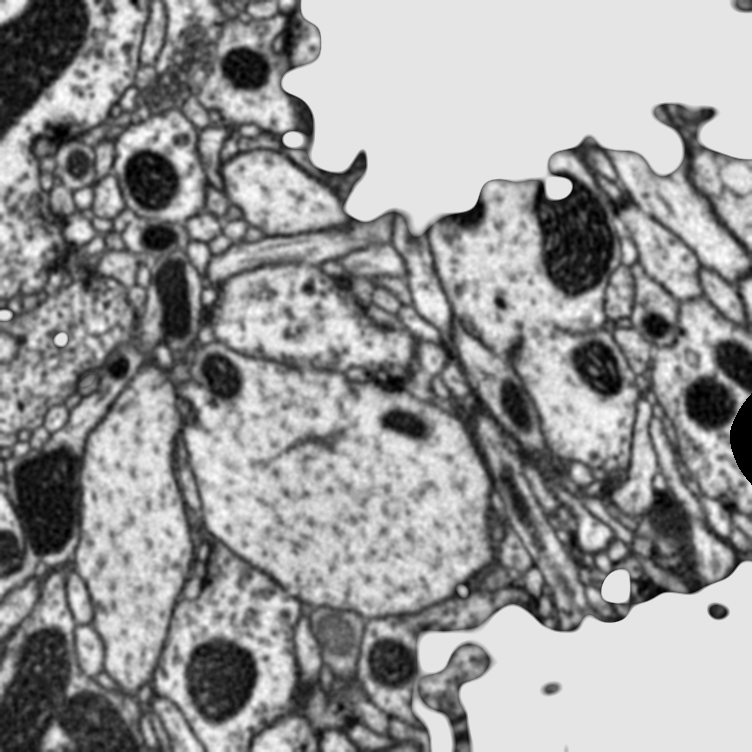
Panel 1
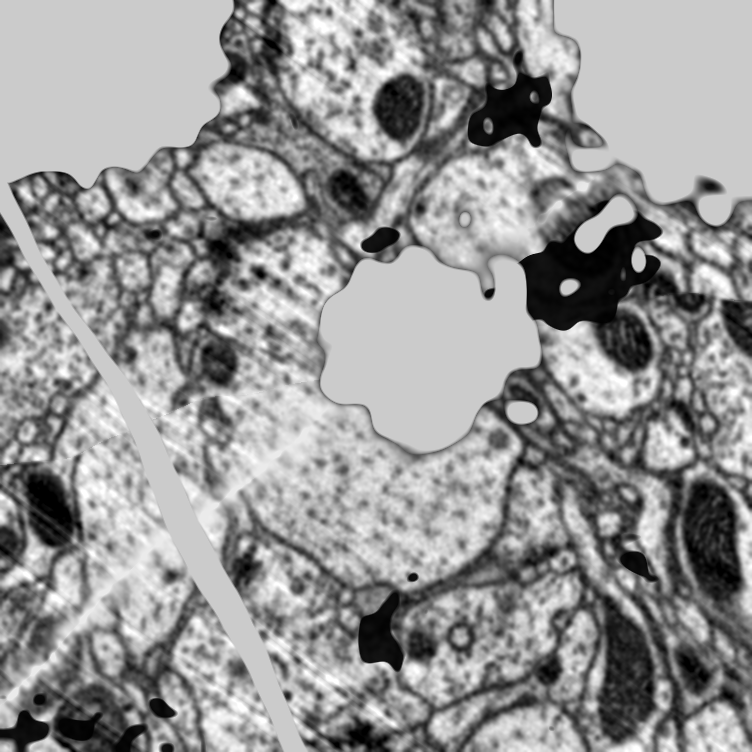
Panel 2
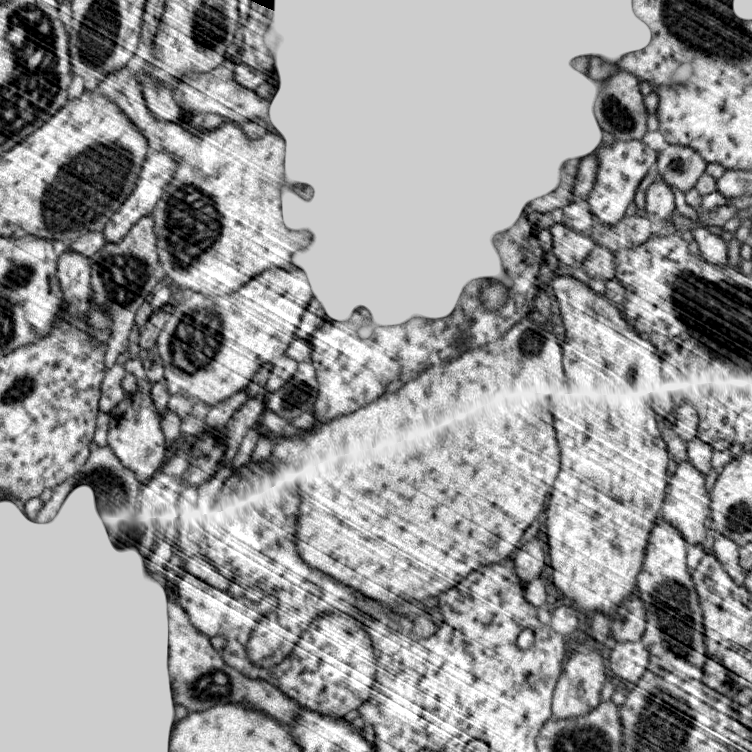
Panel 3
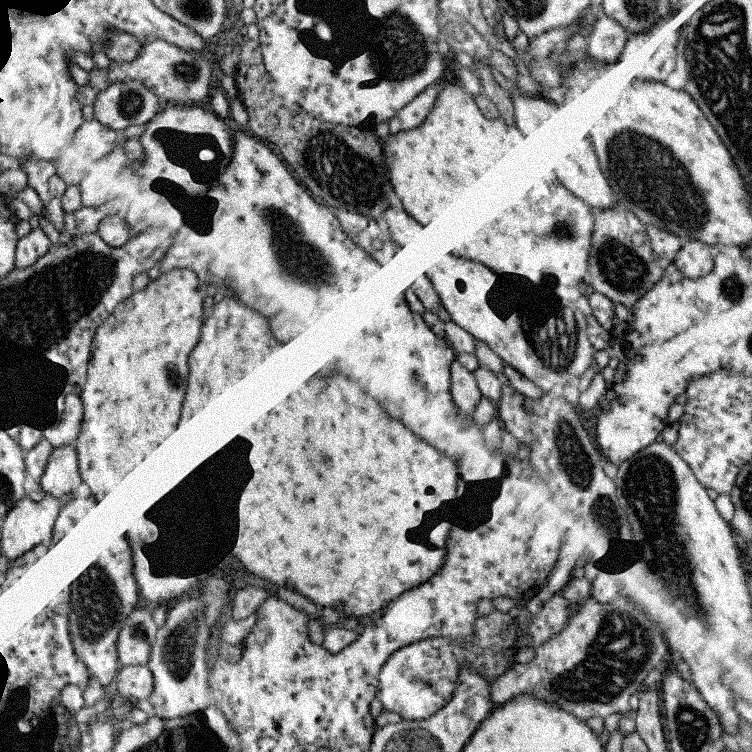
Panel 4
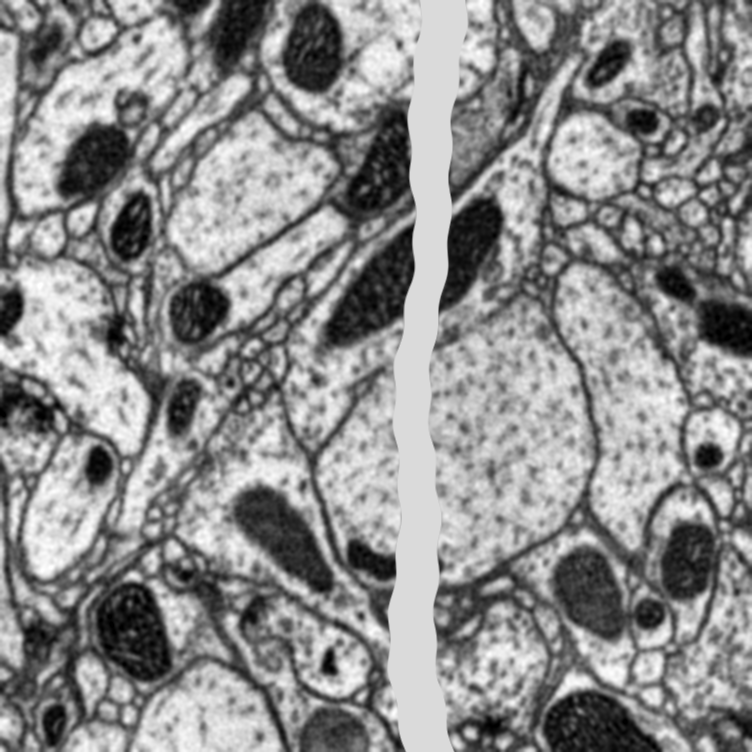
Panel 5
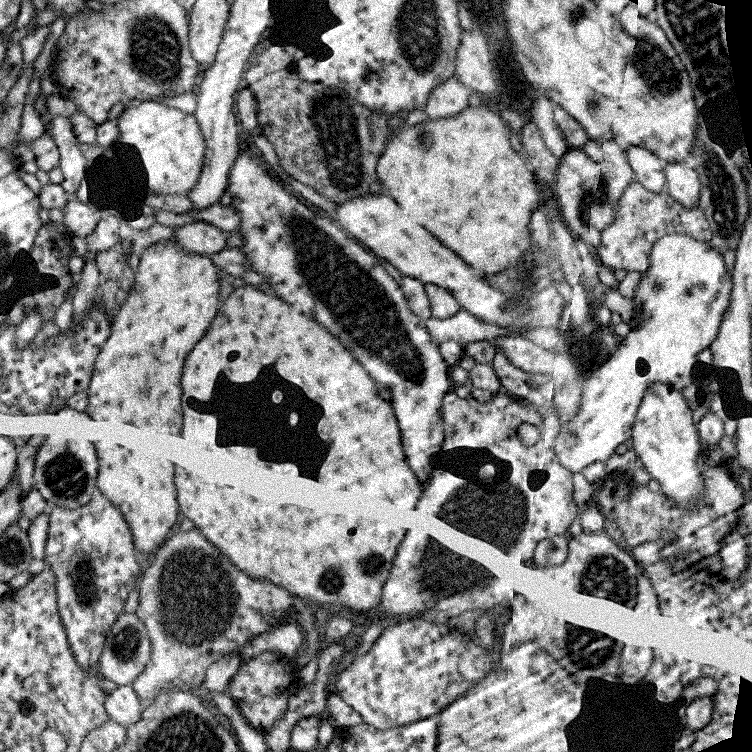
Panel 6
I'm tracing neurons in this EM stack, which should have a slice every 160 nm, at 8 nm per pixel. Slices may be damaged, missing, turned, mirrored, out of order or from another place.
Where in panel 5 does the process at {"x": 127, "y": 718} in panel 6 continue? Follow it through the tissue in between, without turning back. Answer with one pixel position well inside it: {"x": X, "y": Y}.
{"x": 649, "y": 669}

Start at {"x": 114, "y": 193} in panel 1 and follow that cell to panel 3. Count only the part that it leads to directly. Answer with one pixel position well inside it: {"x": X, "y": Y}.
{"x": 659, "y": 202}

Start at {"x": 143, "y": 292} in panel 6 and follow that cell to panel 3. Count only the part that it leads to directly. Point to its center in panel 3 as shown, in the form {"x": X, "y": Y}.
{"x": 613, "y": 479}

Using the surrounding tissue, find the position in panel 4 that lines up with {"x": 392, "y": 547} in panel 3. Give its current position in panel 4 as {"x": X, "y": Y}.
{"x": 370, "y": 564}

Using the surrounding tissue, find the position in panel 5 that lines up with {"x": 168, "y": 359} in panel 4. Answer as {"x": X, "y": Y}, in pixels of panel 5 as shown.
{"x": 595, "y": 366}

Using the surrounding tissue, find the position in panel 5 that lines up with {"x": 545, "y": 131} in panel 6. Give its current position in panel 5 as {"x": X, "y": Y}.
{"x": 185, "y": 131}

